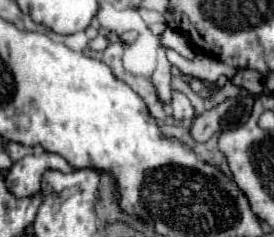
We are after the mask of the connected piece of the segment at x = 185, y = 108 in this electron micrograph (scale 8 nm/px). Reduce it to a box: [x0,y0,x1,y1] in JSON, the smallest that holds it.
[171,90,195,122]

